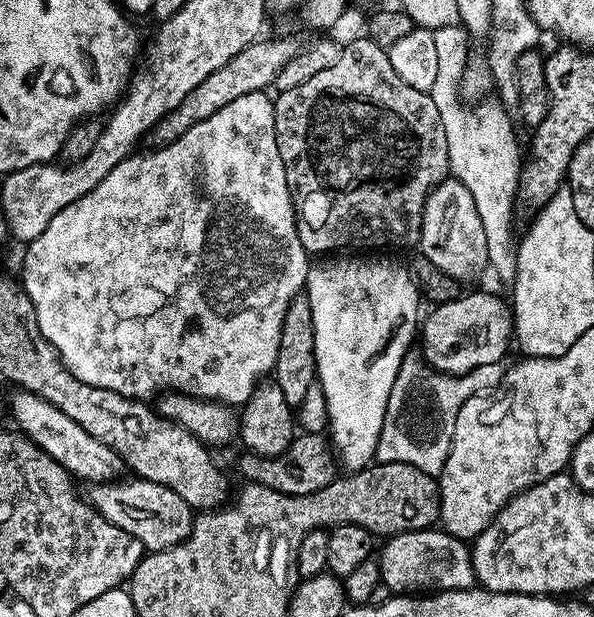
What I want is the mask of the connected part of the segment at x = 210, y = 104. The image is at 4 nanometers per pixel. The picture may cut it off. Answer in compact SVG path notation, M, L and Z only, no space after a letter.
M283 36L280 40L260 38L254 44L245 46L241 54L229 58L225 66L213 70L213 74L209 74L209 78L201 82L201 86L194 88L184 98L179 108L174 108L168 116L162 116L146 134L146 142L151 143L152 149L163 148L166 144L171 144L177 138L181 138L181 134L185 134L189 126L197 126L197 122L209 118L209 114L233 102L233 98L241 98L241 94L253 94L270 89L275 83L277 74L285 66L285 62L296 56L304 46L305 40L299 36Z

